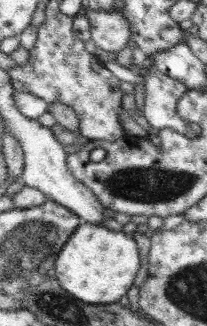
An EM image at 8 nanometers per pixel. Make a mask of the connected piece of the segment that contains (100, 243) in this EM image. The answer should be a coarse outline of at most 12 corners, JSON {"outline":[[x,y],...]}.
{"outline":[[81,221],[59,253],[58,285],[119,303],[141,261],[131,235]]}

